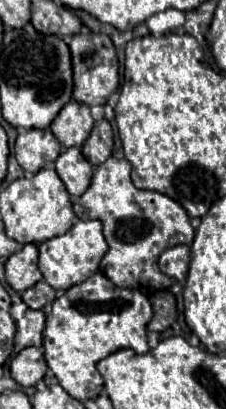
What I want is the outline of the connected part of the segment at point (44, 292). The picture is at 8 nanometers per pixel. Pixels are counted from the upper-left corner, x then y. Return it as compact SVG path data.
M41 280L41 282L37 282L35 286L31 286L29 290L25 290L25 292L21 294L21 298L23 298L23 302L25 302L29 308L41 310L41 308L45 308L45 304L49 304L49 302L53 302L53 300L57 298L57 292L55 292L45 280Z

